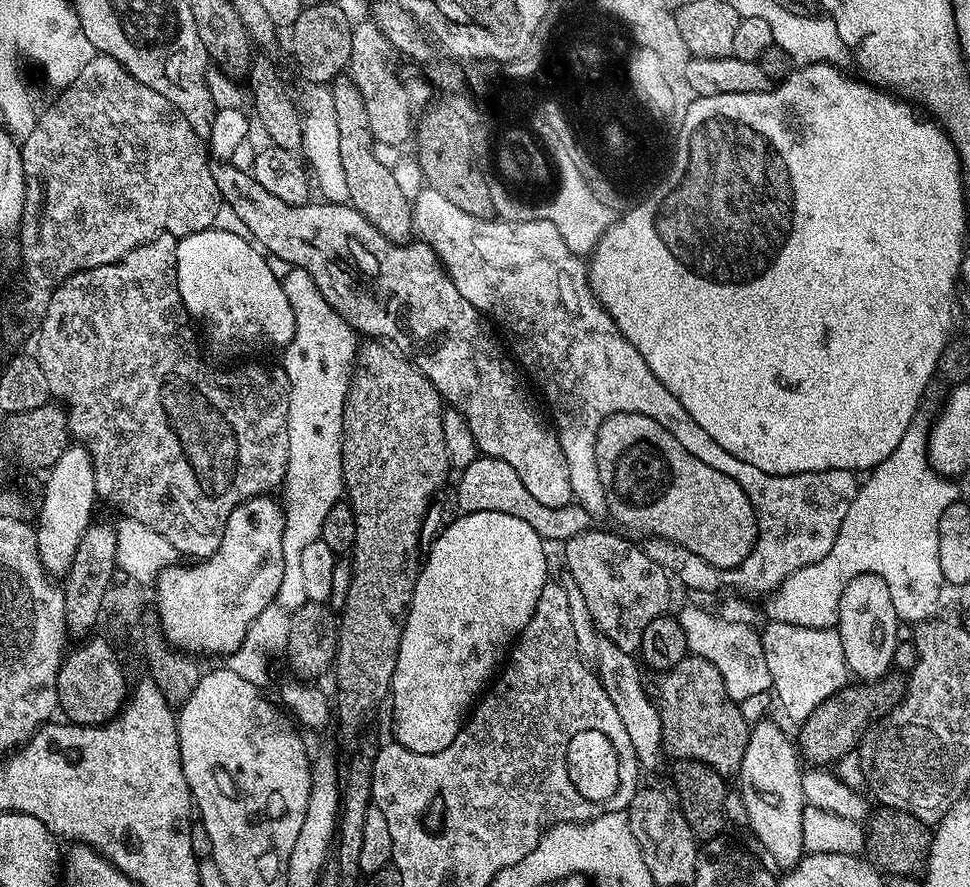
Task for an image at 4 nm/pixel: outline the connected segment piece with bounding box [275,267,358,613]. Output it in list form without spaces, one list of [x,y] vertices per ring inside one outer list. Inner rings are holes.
[[[289,267],[288,272],[282,277],[283,294],[288,299],[290,310],[294,310],[294,338],[286,345],[288,352],[282,361],[284,372],[288,375],[288,433],[290,434],[290,454],[288,455],[288,469],[284,475],[282,485],[282,493],[284,492],[284,500],[282,499],[282,507],[284,510],[284,529],[282,530],[282,558],[284,559],[284,573],[282,574],[282,586],[278,586],[278,594],[275,603],[280,605],[289,613],[298,611],[305,603],[306,590],[302,590],[302,569],[298,567],[302,563],[302,550],[306,550],[306,546],[310,546],[310,542],[320,539],[320,531],[322,530],[322,522],[326,522],[326,514],[330,514],[330,510],[335,504],[341,503],[344,491],[344,471],[342,470],[342,454],[340,453],[340,437],[344,430],[344,403],[346,402],[346,394],[348,393],[348,385],[352,383],[352,374],[356,363],[356,354],[358,351],[358,334],[352,329],[345,320],[341,320],[339,314],[330,306],[330,302],[326,302],[324,295],[318,290],[318,286],[314,282],[314,278],[310,278],[306,274],[306,270],[301,268]],[[304,300],[313,300],[320,307],[320,312],[312,304],[307,304]]]

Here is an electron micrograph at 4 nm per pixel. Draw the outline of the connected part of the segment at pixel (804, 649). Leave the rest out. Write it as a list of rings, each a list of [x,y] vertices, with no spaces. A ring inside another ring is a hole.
[[[796,625],[796,696],[784,696],[784,701],[779,703],[782,712],[795,722],[802,722],[849,680],[839,631],[835,627],[816,629]]]

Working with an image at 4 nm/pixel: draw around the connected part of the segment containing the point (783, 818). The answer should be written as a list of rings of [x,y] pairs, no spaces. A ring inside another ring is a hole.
[[[763,718],[751,725],[748,741],[742,754],[740,791],[743,815],[756,835],[756,840],[768,852],[780,870],[796,865],[805,853],[804,808],[806,801],[802,782],[804,772],[797,745],[775,724],[771,718]]]

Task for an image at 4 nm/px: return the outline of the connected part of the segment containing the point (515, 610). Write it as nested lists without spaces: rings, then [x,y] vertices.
[[[469,512],[457,515],[456,519],[447,524],[440,531],[439,536],[432,541],[423,557],[420,572],[416,575],[414,594],[408,607],[408,617],[404,620],[404,629],[400,639],[398,662],[392,675],[390,705],[392,704],[392,732],[396,735],[393,736],[395,743],[403,745],[406,750],[410,750],[414,754],[438,754],[453,744],[470,709],[477,703],[481,693],[489,687],[494,673],[505,663],[512,645],[516,642],[516,637],[530,622],[538,598],[542,594],[545,584],[549,583],[548,556],[544,553],[544,547],[546,547],[545,541],[534,530],[534,526],[522,522],[522,518],[514,518],[514,514],[502,514],[501,512]]]

